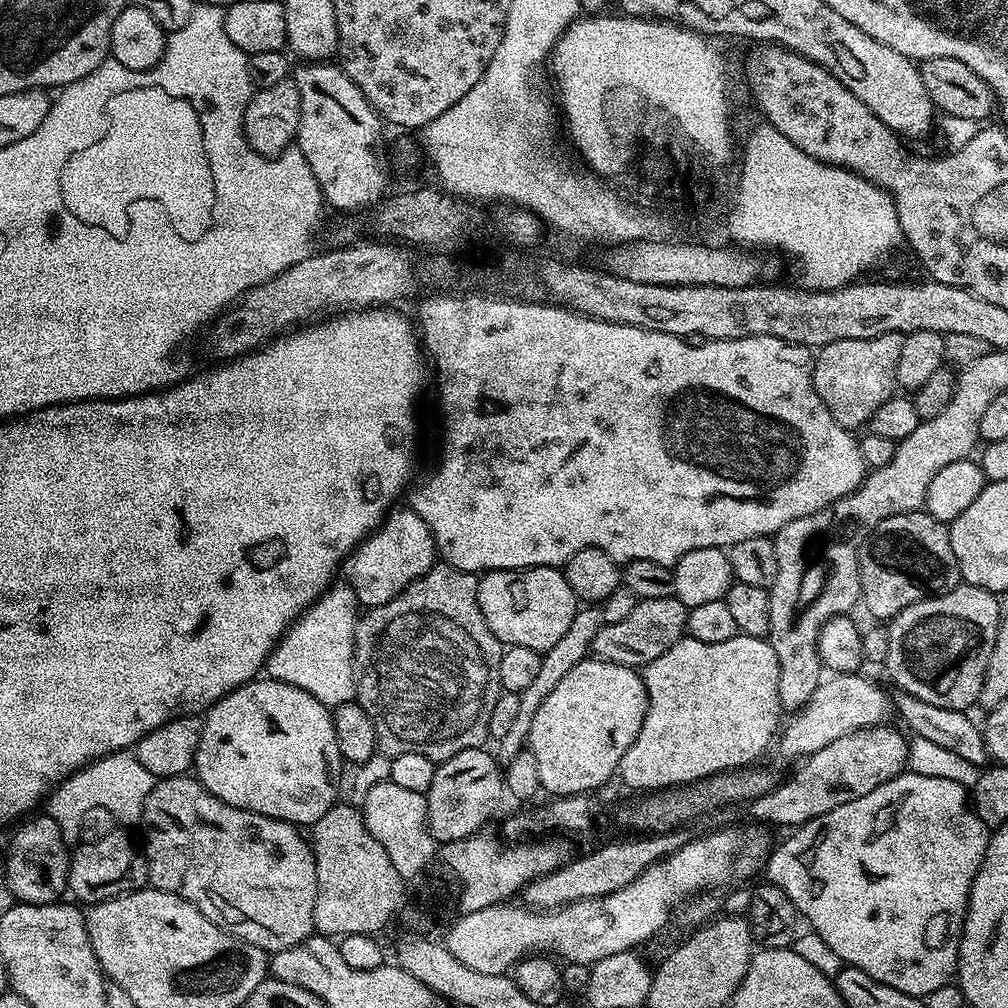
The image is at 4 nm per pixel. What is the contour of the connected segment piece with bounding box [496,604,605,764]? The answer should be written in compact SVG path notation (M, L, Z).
M590 604L581 607L574 616L574 621L571 622L570 627L558 638L558 642L554 644L546 653L542 654L541 669L538 670L537 677L533 679L526 690L520 693L518 713L512 725L506 730L506 734L498 738L498 750L496 749L497 761L506 764L515 754L521 752L522 748L527 745L530 727L533 726L534 714L538 712L542 702L558 686L558 682L562 680L573 669L578 662L584 660L591 651L593 640L598 630L604 625L604 609L596 604Z

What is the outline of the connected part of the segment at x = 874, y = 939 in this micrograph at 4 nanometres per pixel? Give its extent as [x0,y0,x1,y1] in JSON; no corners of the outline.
[766,770,989,997]

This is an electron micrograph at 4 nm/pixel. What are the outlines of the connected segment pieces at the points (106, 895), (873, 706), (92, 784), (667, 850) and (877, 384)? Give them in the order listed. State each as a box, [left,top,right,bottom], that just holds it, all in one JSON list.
[[68,831,149,906],[774,672,890,761],[46,751,157,842],[522,828,690,910],[812,332,905,430]]

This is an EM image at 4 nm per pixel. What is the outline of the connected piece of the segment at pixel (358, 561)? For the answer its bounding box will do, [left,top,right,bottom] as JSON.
[342,507,437,609]

